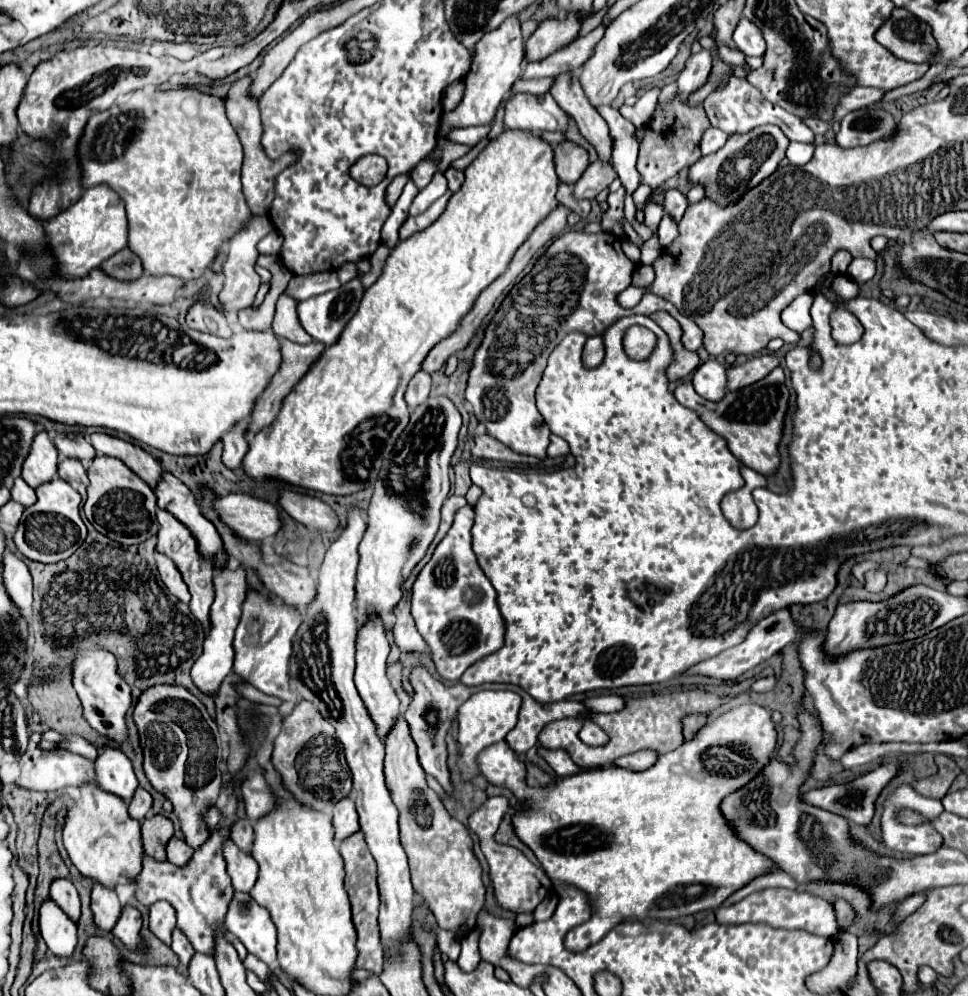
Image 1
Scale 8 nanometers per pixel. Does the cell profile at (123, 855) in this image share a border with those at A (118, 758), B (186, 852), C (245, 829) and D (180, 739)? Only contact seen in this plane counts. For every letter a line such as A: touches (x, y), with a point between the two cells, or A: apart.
A: touches (111, 792)
B: apart
C: apart
D: apart

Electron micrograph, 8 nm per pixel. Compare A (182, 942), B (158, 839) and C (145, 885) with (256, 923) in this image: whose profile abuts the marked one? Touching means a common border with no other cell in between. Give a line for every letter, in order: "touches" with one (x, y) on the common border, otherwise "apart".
A: apart
B: apart
C: touches (227, 907)

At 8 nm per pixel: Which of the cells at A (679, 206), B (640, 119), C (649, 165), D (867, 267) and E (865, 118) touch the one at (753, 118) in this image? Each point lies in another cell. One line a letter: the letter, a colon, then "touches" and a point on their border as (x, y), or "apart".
A: apart
B: apart
C: touches (706, 115)
D: apart
E: apart

